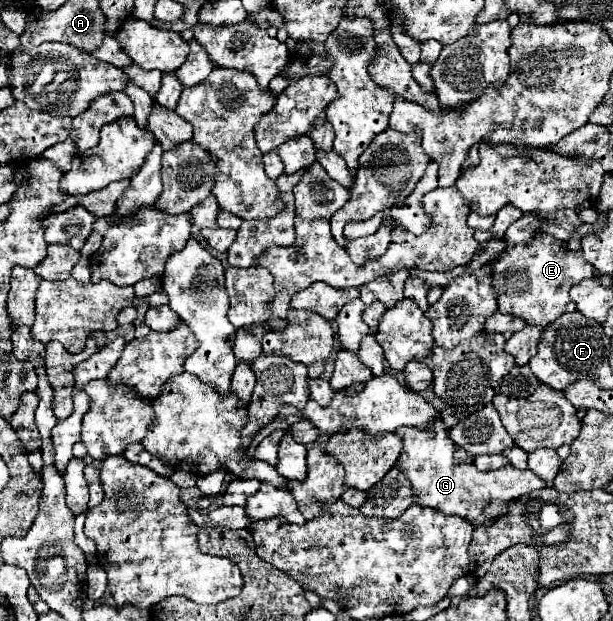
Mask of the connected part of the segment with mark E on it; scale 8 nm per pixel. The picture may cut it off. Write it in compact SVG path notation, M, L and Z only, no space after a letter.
M539 233L535 235L535 239L527 245L515 245L507 251L501 253L501 257L497 259L497 263L493 265L493 287L497 293L497 303L499 303L499 311L501 313L511 313L517 315L521 319L525 319L527 323L543 323L549 325L555 319L559 319L563 313L575 311L575 303L569 297L569 289L577 283L581 283L583 279L591 279L593 277L593 267L591 263L587 263L583 259L581 251L569 251L565 243L555 241L555 237Z

